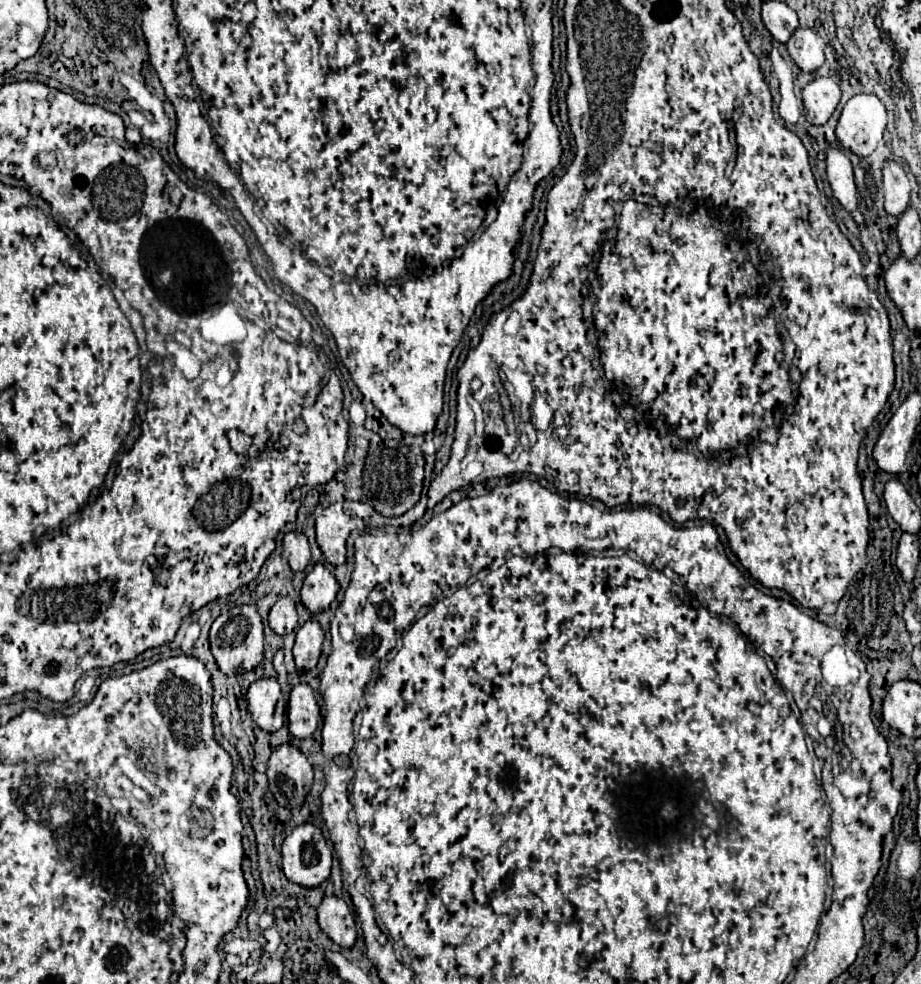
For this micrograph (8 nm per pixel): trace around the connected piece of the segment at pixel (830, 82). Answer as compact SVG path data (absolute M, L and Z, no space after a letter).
M819 76L803 88L803 104L807 122L821 126L835 112L841 98L839 84L831 76Z

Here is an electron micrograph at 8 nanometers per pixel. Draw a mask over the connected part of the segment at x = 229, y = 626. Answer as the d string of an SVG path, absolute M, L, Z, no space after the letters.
M241 604L221 612L209 632L211 652L223 674L241 674L263 662L263 622L253 604Z

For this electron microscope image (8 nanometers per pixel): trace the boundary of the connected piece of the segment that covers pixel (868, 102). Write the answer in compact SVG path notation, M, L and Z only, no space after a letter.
M855 94L837 122L839 142L857 156L869 156L883 138L887 112L875 94Z

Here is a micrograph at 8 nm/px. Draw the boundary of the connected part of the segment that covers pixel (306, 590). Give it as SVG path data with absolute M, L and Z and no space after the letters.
M315 564L315 568L307 574L301 588L301 602L307 606L311 614L319 614L325 610L337 596L339 582L331 574L331 570L323 564Z

